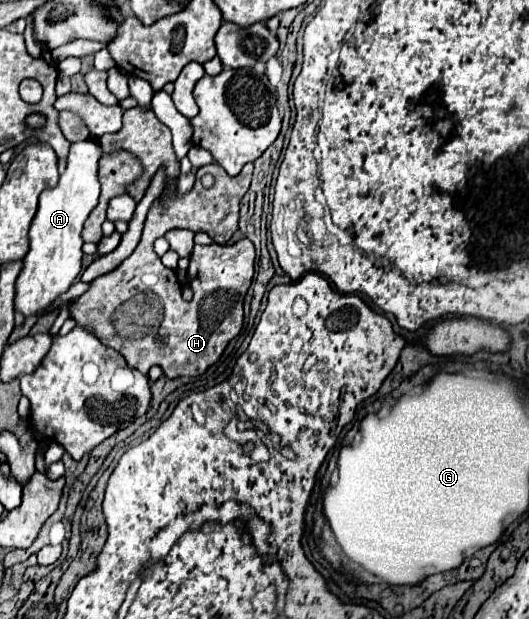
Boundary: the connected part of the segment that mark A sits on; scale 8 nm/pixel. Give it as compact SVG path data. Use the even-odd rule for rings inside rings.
M82 140L70 146L68 164L64 174L54 188L40 194L38 212L30 226L30 252L24 256L24 268L16 280L16 310L24 316L38 314L48 308L62 292L70 288L74 278L82 270L82 226L90 212L98 204L100 182L98 182L98 162L102 158L102 148L96 140Z

